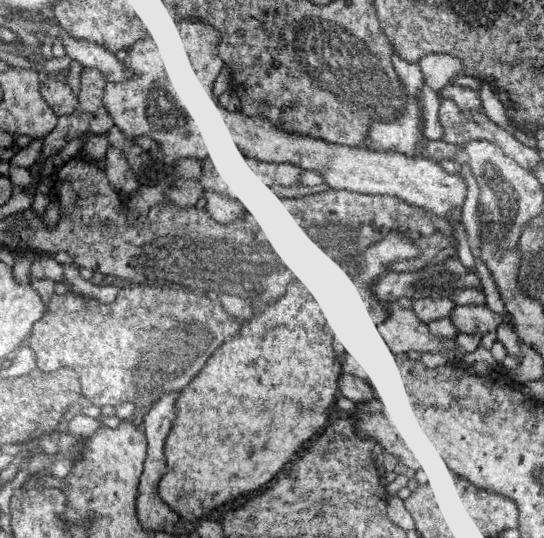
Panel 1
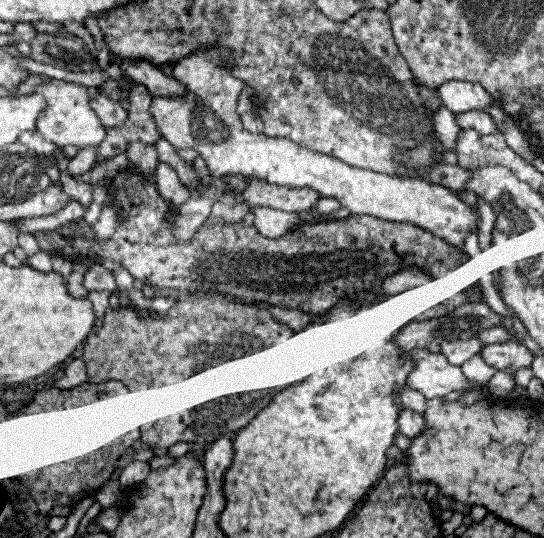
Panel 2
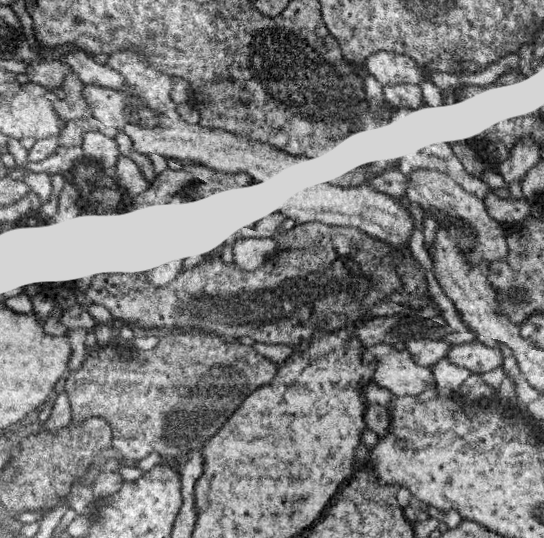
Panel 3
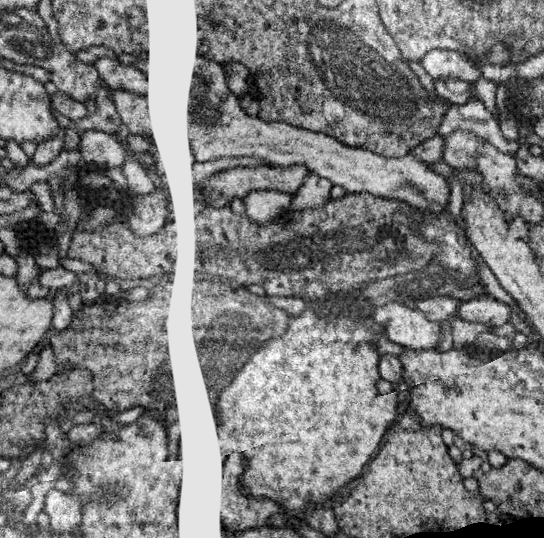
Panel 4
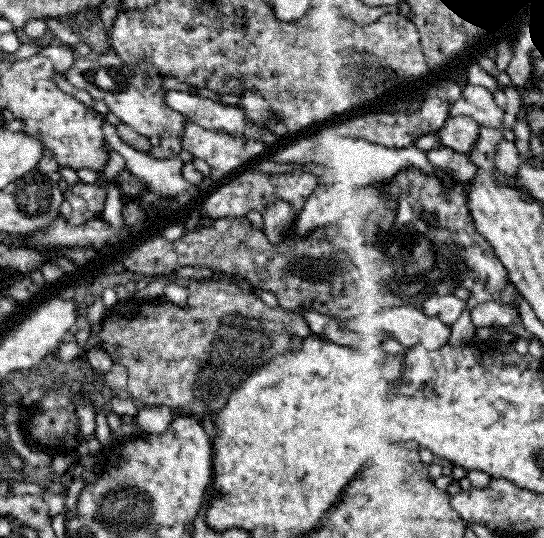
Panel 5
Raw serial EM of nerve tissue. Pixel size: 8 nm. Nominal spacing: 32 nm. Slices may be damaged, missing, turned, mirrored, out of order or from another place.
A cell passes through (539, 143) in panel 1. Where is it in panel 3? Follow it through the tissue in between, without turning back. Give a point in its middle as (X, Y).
(526, 156)

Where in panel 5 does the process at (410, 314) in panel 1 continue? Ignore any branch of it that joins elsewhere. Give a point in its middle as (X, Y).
(407, 324)

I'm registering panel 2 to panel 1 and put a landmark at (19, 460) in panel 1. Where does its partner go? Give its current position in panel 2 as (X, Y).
(76, 520)

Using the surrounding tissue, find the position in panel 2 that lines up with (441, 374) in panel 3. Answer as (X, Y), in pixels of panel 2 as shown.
(470, 372)

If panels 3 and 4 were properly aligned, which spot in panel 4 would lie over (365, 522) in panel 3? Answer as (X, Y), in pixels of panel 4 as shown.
(414, 459)

